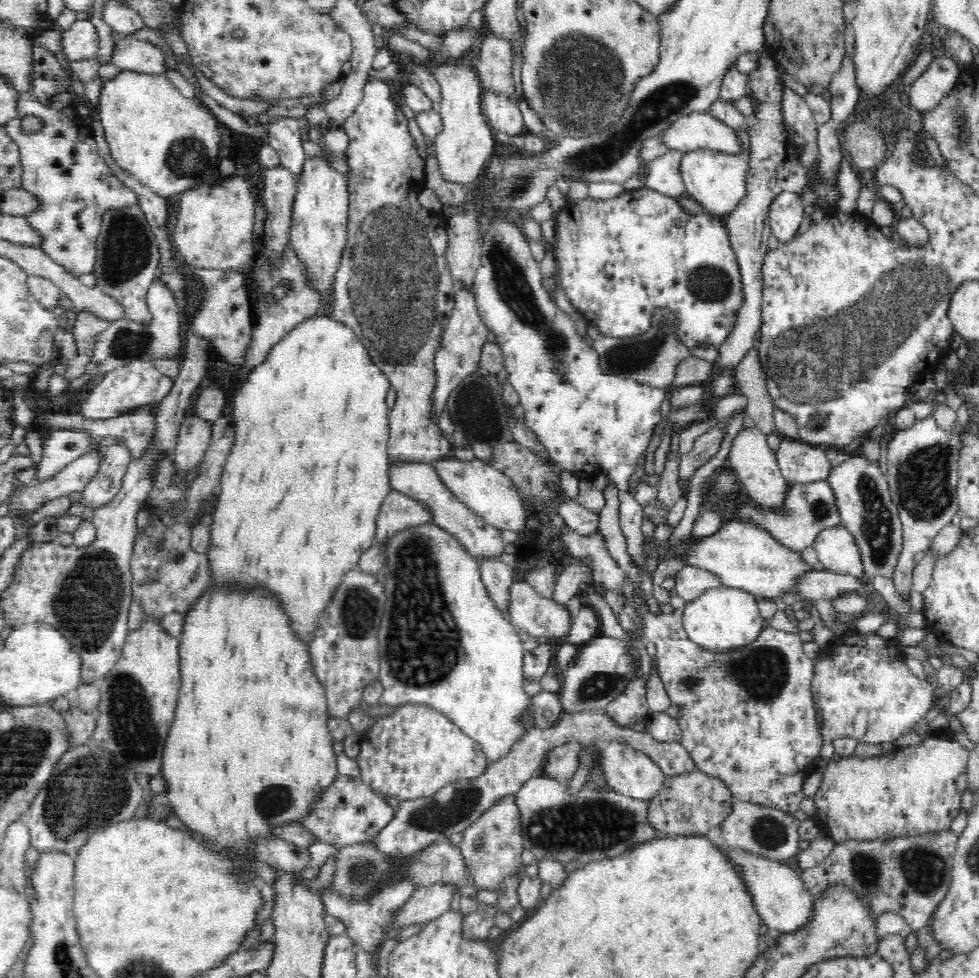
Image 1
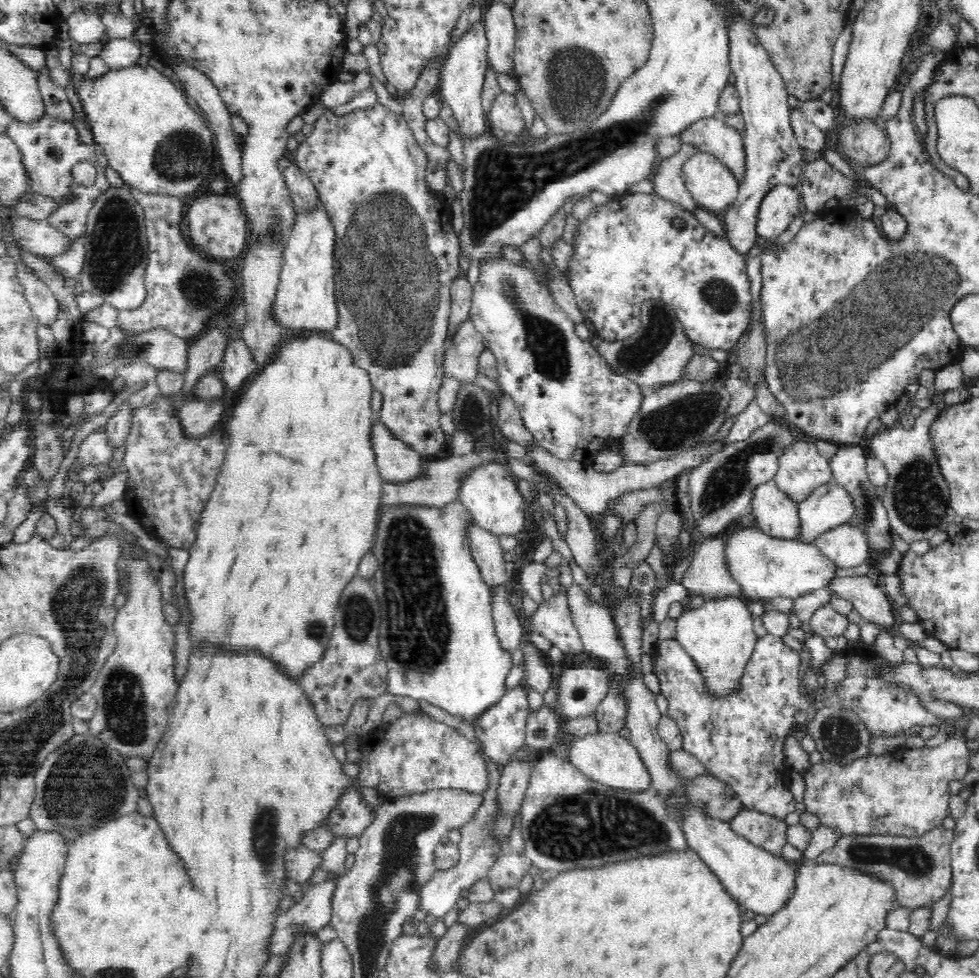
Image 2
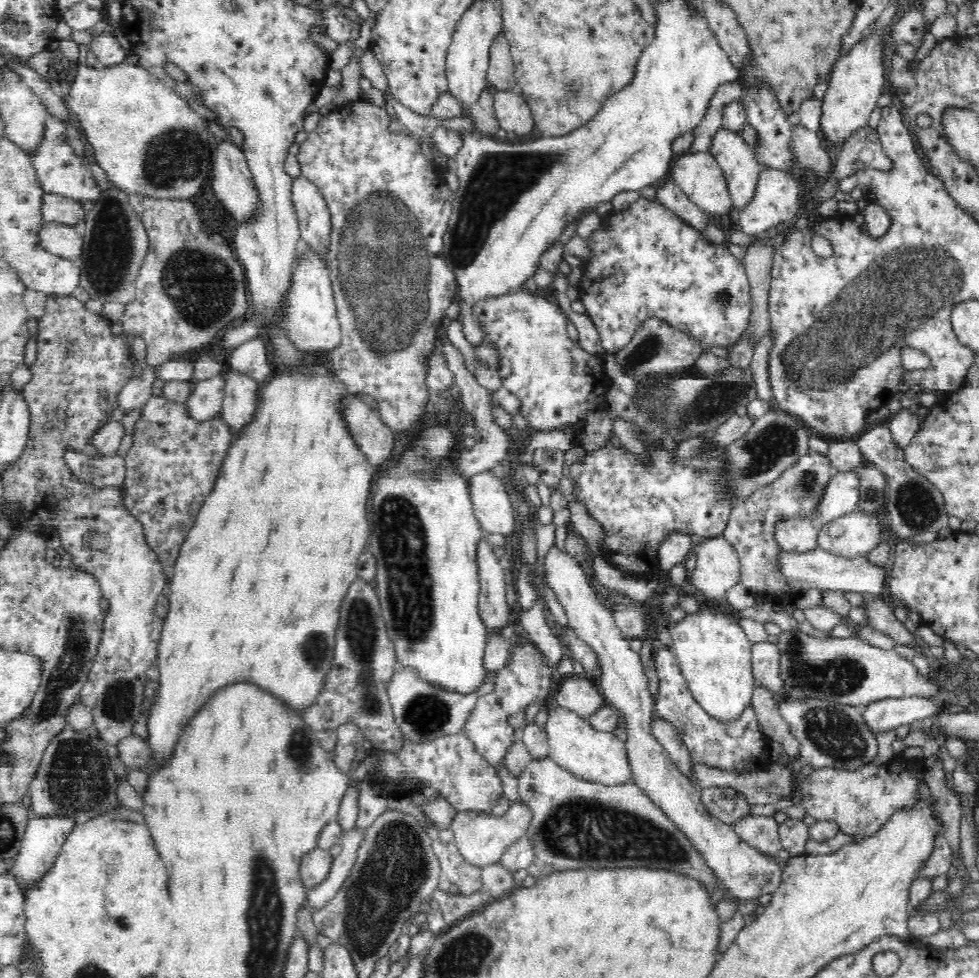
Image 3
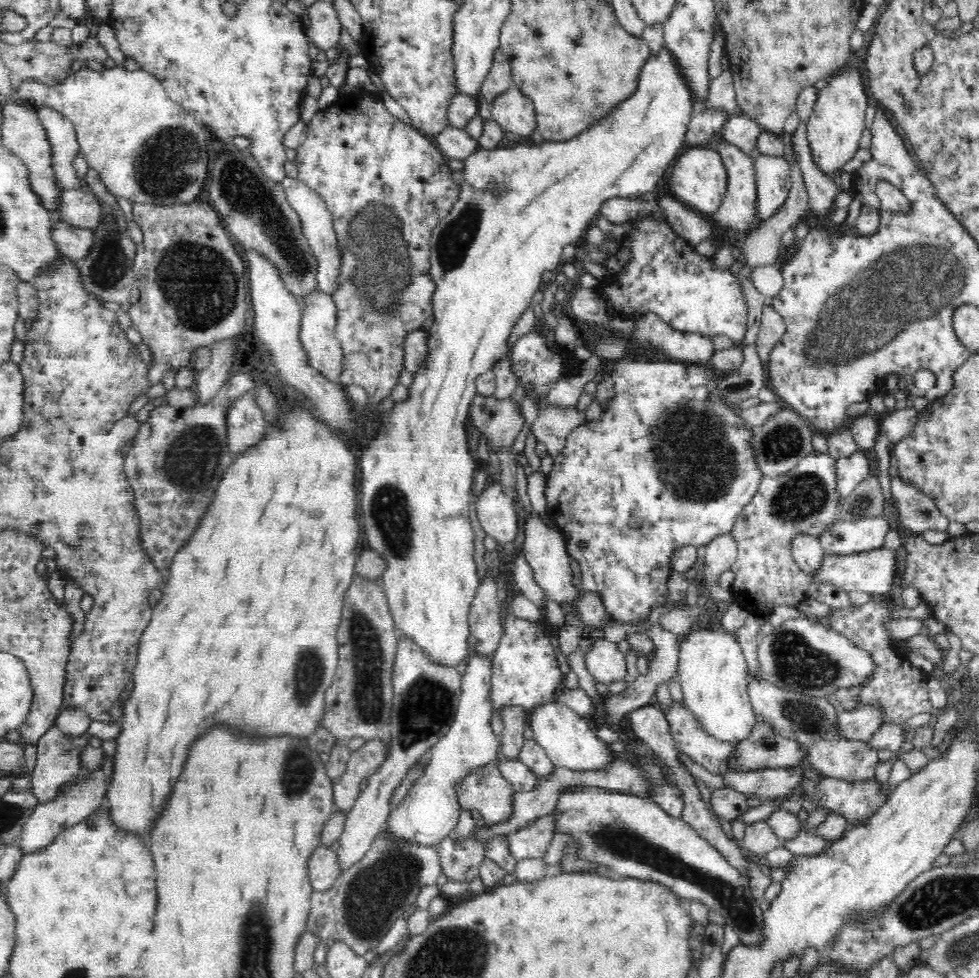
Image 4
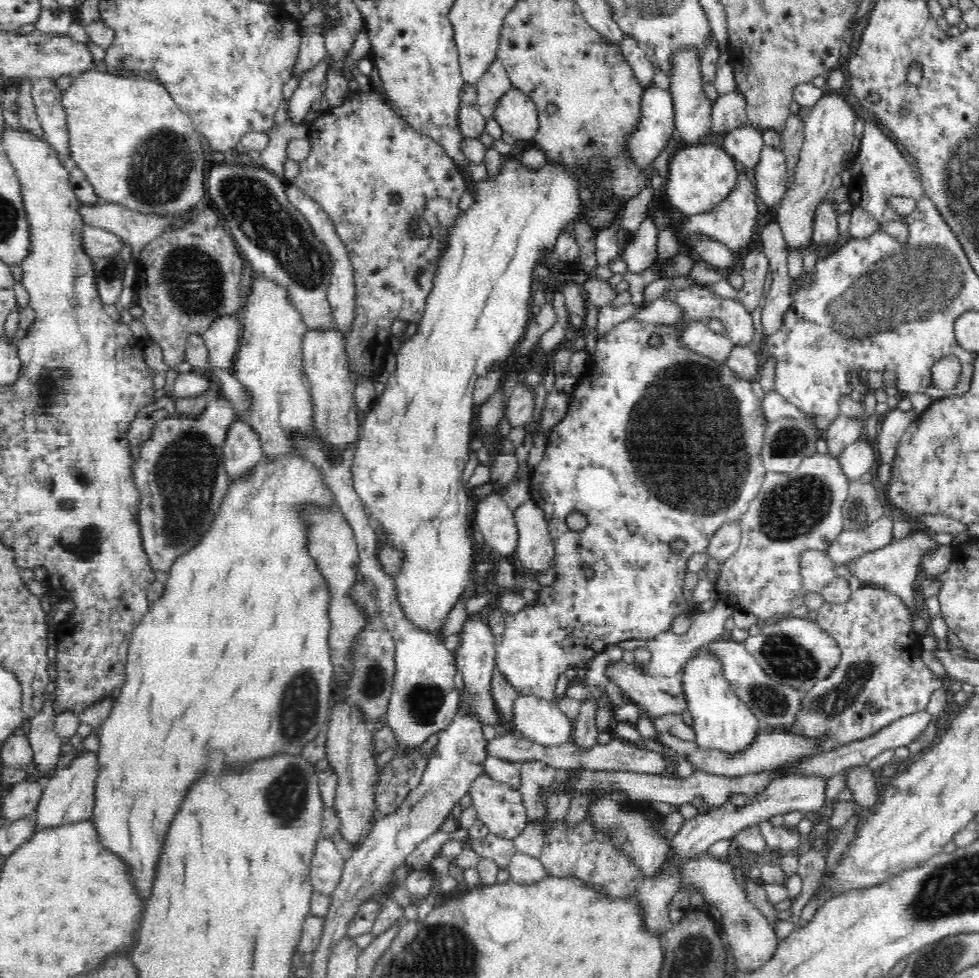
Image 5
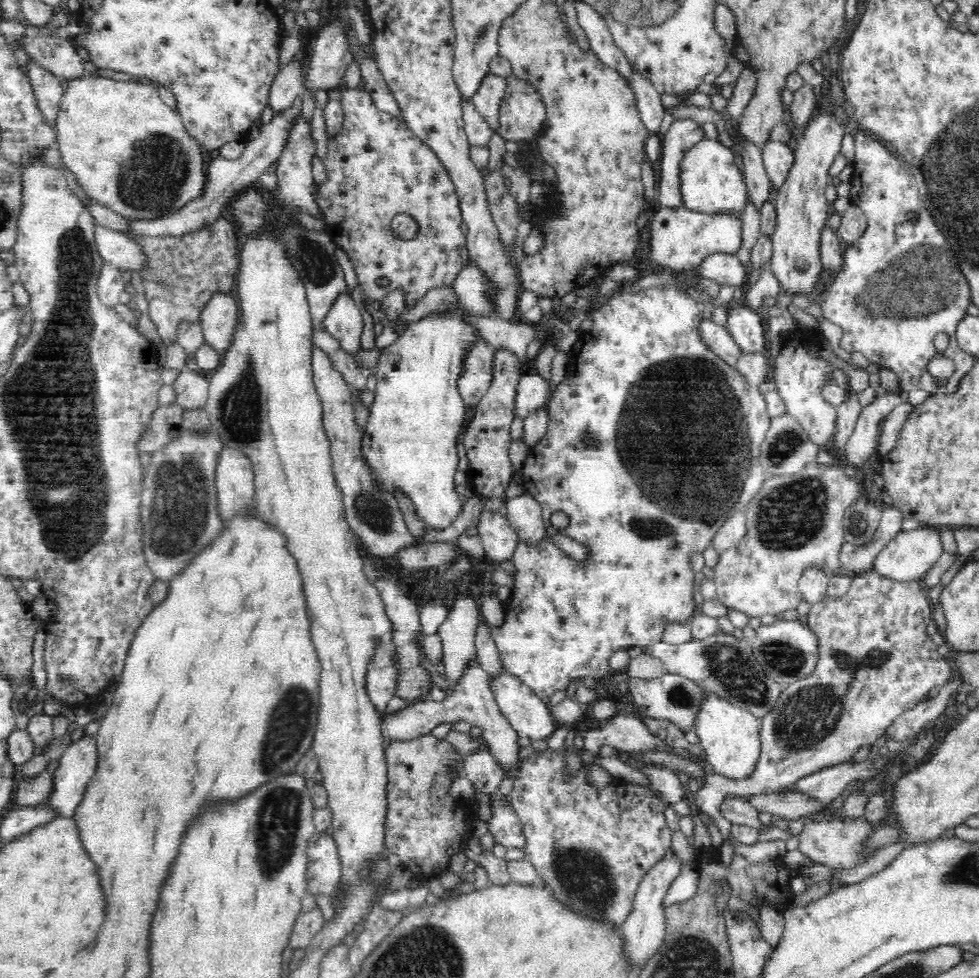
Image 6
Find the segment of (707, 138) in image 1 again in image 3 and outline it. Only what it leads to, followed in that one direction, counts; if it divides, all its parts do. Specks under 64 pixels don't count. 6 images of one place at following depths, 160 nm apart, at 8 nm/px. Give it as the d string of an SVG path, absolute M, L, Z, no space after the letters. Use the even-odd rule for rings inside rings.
M720 130L708 152L723 170L732 208L744 210L754 198L759 172L763 168L755 150L741 135Z

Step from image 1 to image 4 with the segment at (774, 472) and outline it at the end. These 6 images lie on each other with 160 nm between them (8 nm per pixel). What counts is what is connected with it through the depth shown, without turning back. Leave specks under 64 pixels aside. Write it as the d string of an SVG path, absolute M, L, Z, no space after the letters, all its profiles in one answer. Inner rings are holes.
M806 535L794 538L792 556L797 566L812 581L816 580L825 566L826 551L818 538Z

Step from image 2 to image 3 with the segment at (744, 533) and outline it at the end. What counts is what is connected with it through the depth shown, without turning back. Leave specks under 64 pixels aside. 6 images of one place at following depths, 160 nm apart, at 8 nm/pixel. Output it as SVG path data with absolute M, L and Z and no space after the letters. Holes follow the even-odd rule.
M816 548L804 554L782 552L782 571L797 593L809 589L844 591L881 596L886 590L886 567L873 564L868 556L845 557Z

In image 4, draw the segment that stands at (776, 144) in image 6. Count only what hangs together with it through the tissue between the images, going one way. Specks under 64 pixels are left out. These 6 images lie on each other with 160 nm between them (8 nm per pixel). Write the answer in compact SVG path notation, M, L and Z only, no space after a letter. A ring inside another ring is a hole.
M758 154L754 158L757 215L760 222L774 216L788 194L790 165L783 157Z

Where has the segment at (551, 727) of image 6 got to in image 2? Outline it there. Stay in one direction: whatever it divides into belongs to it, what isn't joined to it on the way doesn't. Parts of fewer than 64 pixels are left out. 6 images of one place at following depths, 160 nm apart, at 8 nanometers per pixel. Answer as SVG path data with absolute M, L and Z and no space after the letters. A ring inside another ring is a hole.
M561 716L559 720L558 741L565 745L565 758L568 763L578 769L586 778L615 789L633 791L644 790L649 787L649 774L638 758L636 749L628 739L619 733L609 733L598 730L596 733L576 735L566 730L568 718Z

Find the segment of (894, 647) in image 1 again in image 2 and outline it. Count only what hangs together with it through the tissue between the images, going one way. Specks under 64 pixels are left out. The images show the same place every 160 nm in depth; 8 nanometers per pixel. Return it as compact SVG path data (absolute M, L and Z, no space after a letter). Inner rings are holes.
M850 660L848 678L844 680L841 688L835 692L840 698L840 706L849 710L854 710L860 719L866 723L870 734L876 736L895 736L898 734L905 734L912 728L912 726L940 726L942 719L938 718L930 712L924 711L922 702L909 690L902 690L899 686L883 685L880 681L874 677L874 670L870 669L870 666L863 664L861 660Z

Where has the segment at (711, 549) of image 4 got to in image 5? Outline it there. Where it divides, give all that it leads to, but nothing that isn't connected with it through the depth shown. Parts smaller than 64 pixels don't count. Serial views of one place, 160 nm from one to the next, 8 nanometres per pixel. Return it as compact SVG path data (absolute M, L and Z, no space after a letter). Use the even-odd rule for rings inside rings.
M739 519L731 520L723 524L710 539L706 550L709 558L714 558L718 563L724 562L731 557L739 547L741 541L742 529Z

